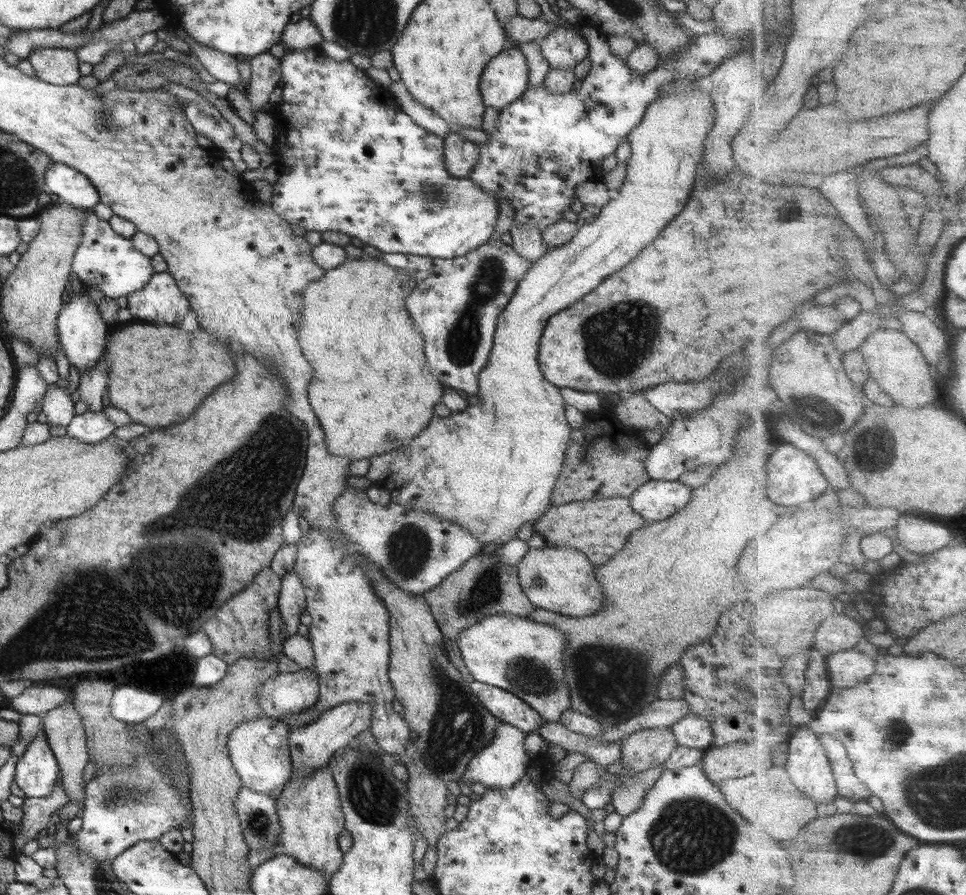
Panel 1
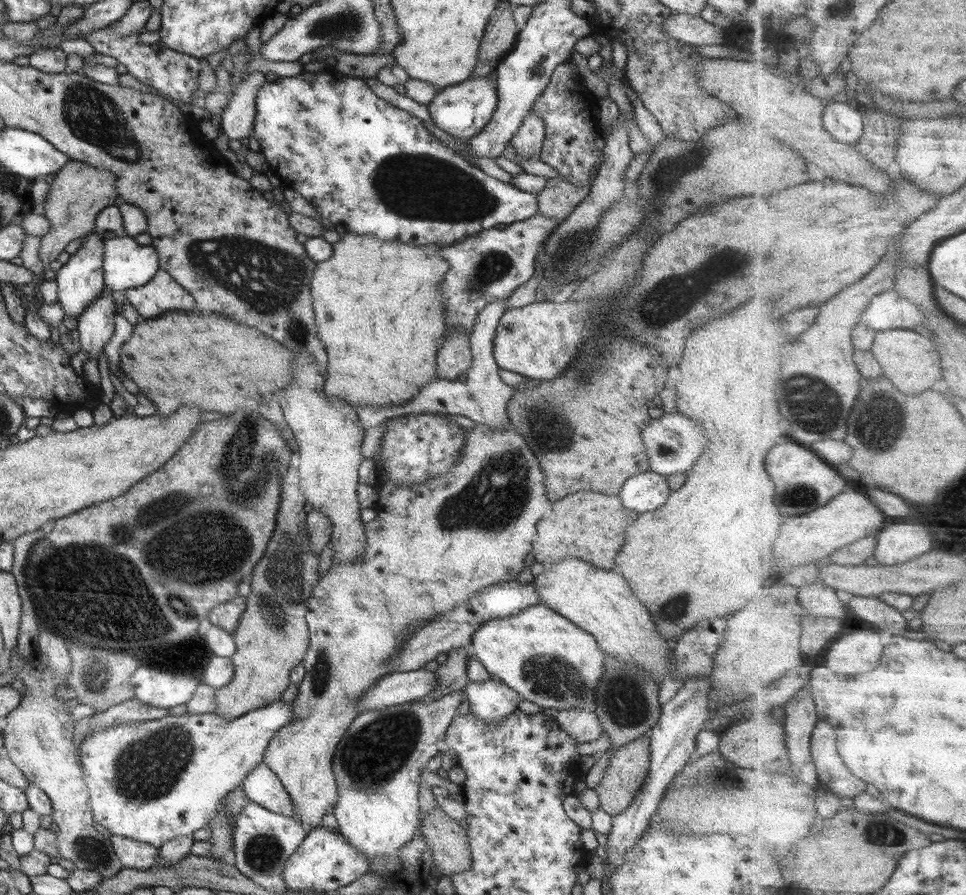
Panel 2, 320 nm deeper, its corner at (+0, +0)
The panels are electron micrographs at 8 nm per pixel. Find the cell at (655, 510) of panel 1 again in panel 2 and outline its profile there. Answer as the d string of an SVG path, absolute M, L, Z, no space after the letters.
M649 471L626 479L617 496L622 498L622 504L628 510L638 512L640 516L664 506L671 492L666 477Z

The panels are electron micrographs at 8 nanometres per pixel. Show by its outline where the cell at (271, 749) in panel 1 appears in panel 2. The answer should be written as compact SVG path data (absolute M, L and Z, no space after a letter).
M263 761L246 775L241 786L250 801L276 814L295 818L297 810L279 778Z

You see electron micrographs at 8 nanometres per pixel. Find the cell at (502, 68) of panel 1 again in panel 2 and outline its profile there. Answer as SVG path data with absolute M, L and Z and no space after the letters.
M494 74L480 76L478 78L468 78L456 86L444 88L439 91L436 97L427 104L431 120L440 130L444 130L464 142L476 136L489 122L497 107L496 82Z

